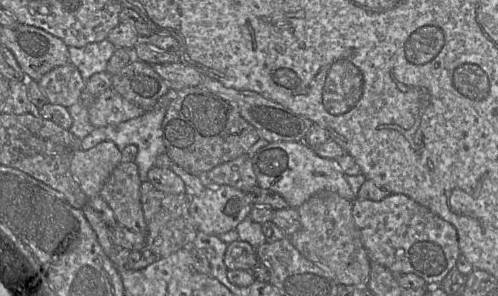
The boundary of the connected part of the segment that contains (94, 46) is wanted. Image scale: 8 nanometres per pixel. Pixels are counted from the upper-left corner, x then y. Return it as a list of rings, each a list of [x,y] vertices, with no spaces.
[[[108,38],[82,47],[68,46],[70,63],[77,67],[86,82],[92,75],[106,71],[115,50]]]

